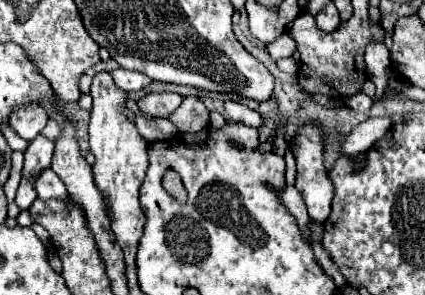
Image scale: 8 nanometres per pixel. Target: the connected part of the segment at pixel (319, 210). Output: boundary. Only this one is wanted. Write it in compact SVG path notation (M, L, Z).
M308 124L300 130L300 134L294 138L292 142L292 152L294 152L294 158L296 158L296 190L302 194L304 198L304 204L308 208L308 214L314 222L324 222L330 214L330 206L332 206L332 196L334 196L334 186L328 178L328 172L324 168L324 154L322 154L322 132Z

